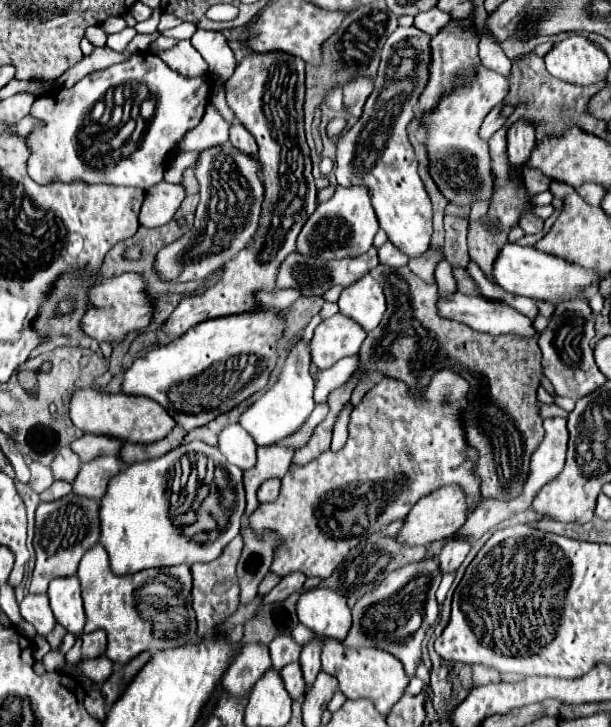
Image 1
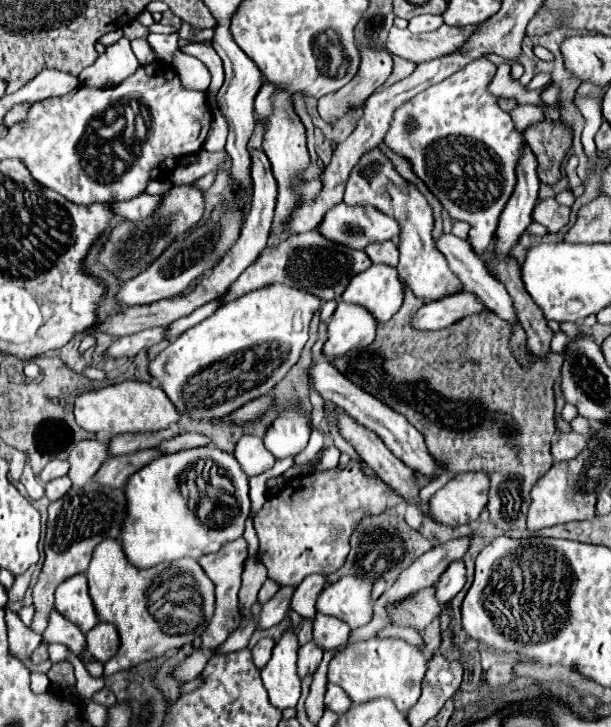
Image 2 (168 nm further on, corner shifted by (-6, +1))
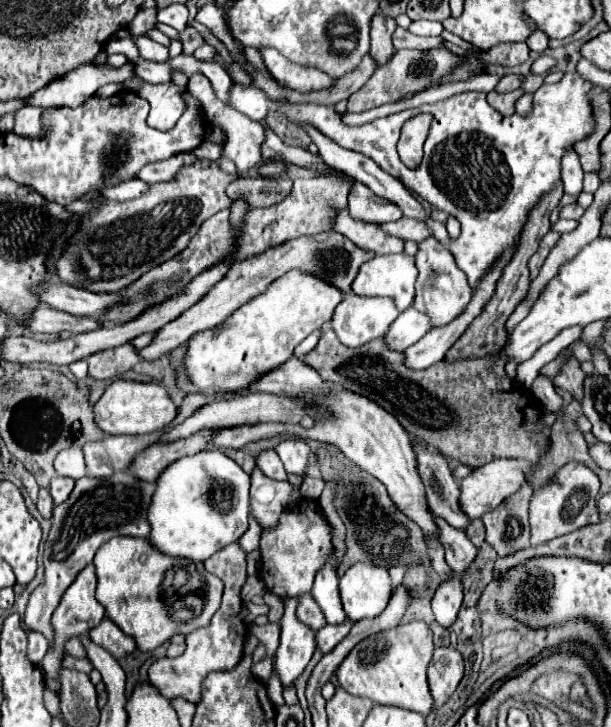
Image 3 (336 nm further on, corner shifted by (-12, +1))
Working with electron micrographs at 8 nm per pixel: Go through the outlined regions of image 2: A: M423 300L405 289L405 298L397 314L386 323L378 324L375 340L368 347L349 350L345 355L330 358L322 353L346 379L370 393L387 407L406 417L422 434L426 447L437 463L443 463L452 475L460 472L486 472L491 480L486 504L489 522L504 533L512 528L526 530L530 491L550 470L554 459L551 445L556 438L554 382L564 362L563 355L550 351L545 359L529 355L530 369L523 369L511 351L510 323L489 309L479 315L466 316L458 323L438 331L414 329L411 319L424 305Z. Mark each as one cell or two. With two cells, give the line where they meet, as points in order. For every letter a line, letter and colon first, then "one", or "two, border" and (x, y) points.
A: one

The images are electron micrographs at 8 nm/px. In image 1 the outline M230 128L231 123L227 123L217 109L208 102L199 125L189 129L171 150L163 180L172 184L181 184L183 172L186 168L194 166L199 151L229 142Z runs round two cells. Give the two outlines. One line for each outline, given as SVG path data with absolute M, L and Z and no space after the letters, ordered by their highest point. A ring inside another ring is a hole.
M208 102L204 117L196 128L189 129L175 148L171 150L170 157L180 153L192 151L204 151L211 147L227 144L229 142L229 129L231 123L227 123L215 107Z
M192 151L170 157L164 170L163 180L172 184L181 184L183 172L186 168L194 166L198 154L199 152Z

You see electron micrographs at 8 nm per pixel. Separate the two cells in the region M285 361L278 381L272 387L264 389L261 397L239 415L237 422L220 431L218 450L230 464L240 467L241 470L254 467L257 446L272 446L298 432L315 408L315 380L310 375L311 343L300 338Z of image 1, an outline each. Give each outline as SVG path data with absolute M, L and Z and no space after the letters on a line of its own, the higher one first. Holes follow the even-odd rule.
M300 338L285 361L278 381L272 387L264 389L261 397L245 409L237 420L237 424L254 438L257 446L272 446L298 432L315 408L315 380L310 375L311 343Z
M237 422L221 429L217 448L230 464L241 470L250 469L256 464L256 442Z

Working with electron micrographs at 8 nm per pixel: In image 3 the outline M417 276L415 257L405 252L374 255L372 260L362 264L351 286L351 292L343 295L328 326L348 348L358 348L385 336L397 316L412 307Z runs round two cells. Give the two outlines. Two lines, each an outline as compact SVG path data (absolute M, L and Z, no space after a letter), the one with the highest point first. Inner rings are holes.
M405 252L383 256L374 255L372 260L362 264L351 286L351 291L357 296L387 297L393 300L393 304L396 305L398 312L402 313L404 310L412 307L417 276L415 257L405 254Z
M353 291L343 295L342 301L334 309L331 322L328 326L335 332L340 342L348 348L358 348L385 336L391 324L401 314L387 297L364 297L353 294Z

